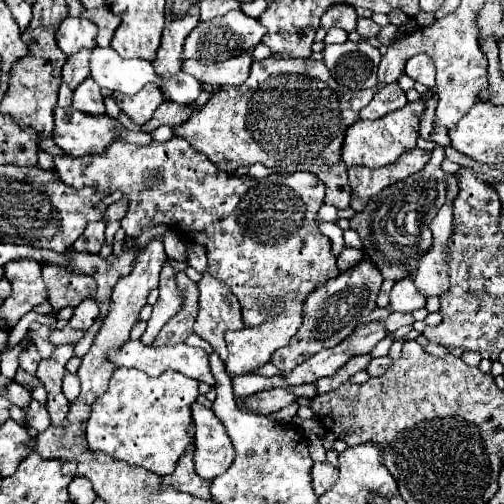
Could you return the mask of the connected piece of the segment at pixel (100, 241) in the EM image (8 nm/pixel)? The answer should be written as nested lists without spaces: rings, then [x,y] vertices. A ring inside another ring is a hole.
[[[89,222],[85,232],[75,240],[73,248],[77,252],[99,254],[103,244],[105,244],[105,222]]]

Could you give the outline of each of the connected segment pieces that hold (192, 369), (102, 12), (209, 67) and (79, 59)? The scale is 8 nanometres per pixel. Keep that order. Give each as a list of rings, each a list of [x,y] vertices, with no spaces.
[[[129,340],[121,348],[113,348],[107,354],[107,360],[113,362],[117,368],[137,368],[149,376],[159,376],[165,370],[177,370],[189,378],[203,380],[213,386],[213,376],[209,372],[209,362],[207,362],[207,352],[201,348],[191,348],[187,344],[177,344],[177,346],[145,346],[141,340]]]
[[[101,6],[101,8],[93,8],[93,10],[85,10],[81,14],[81,18],[87,18],[91,22],[97,24],[99,32],[97,32],[97,46],[105,48],[111,44],[111,38],[117,30],[117,26],[121,24],[121,18],[117,18],[109,8]]]
[[[245,52],[237,58],[229,58],[225,62],[197,62],[197,60],[185,60],[183,70],[187,74],[193,74],[199,78],[199,82],[205,84],[217,84],[217,86],[237,86],[247,80],[251,68],[251,54]]]
[[[79,50],[77,54],[71,54],[63,66],[63,80],[75,90],[87,76],[89,76],[89,54],[93,50]]]

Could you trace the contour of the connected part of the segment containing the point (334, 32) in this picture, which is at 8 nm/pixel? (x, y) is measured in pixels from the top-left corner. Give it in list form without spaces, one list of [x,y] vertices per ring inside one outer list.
[[[329,28],[325,36],[325,44],[341,44],[341,42],[347,42],[347,32],[341,28]]]

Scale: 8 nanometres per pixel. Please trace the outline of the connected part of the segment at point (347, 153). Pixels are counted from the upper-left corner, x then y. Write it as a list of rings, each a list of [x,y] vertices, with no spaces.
[[[409,102],[409,106],[387,114],[381,120],[357,120],[353,126],[347,128],[345,142],[343,142],[343,162],[347,166],[367,166],[367,168],[381,168],[385,164],[397,162],[401,154],[415,148],[419,138],[419,118],[423,114],[423,102]]]

